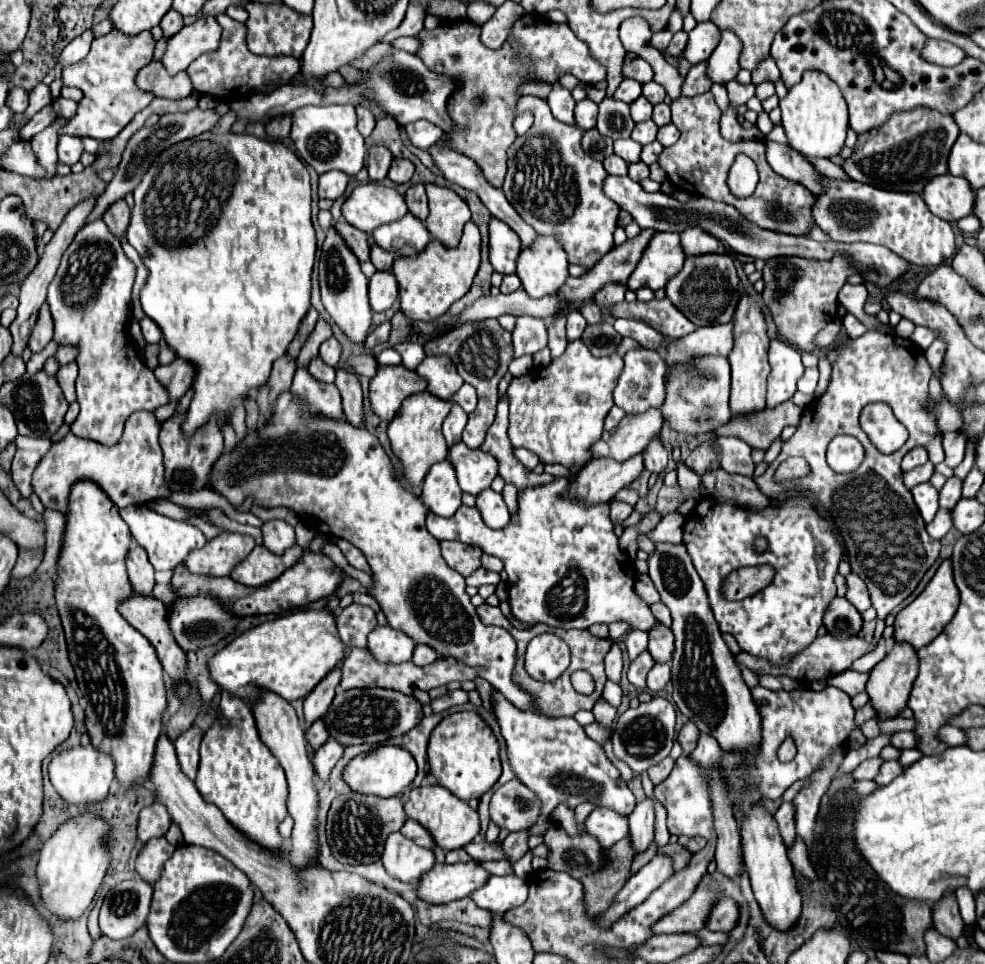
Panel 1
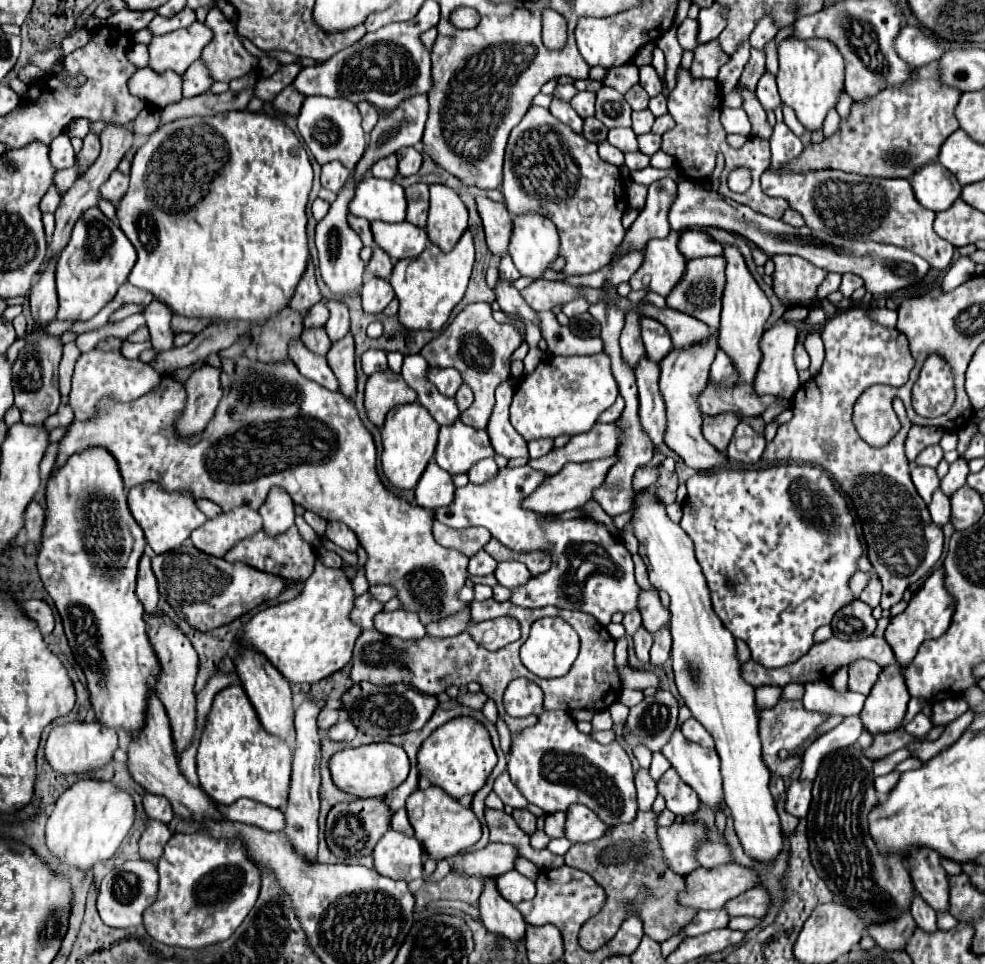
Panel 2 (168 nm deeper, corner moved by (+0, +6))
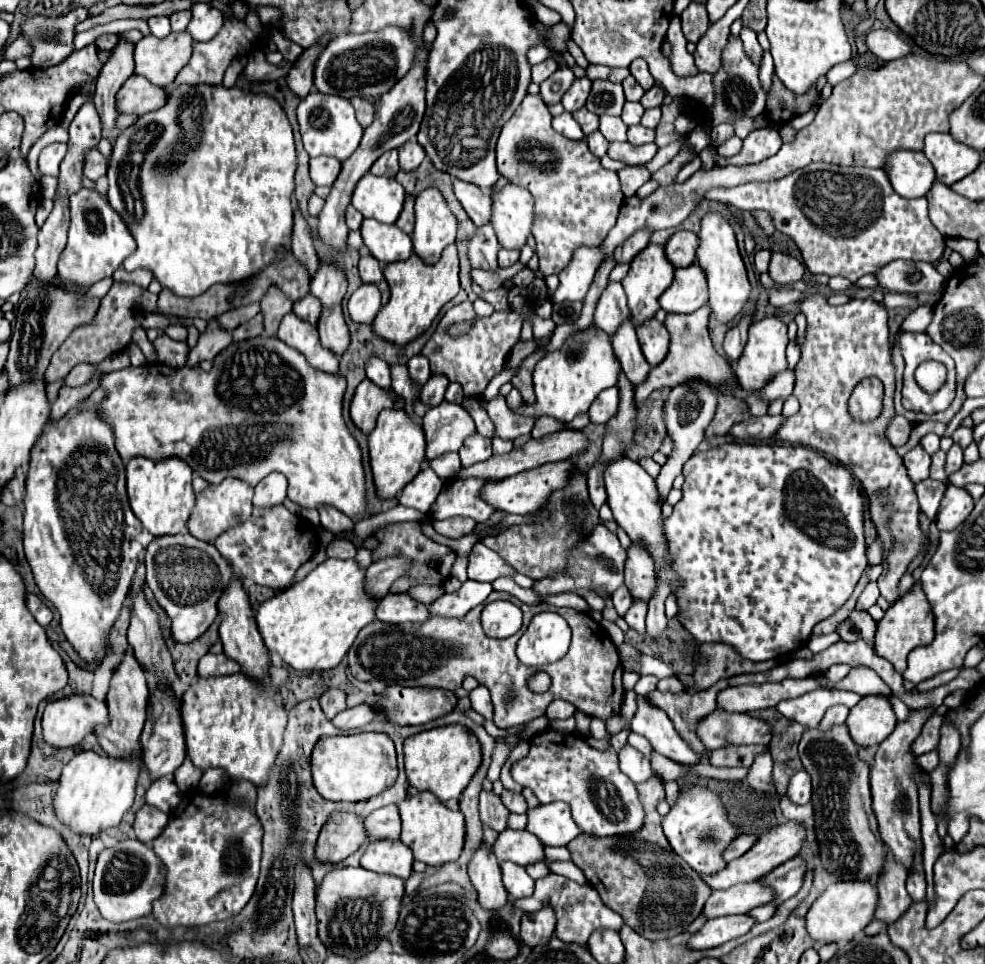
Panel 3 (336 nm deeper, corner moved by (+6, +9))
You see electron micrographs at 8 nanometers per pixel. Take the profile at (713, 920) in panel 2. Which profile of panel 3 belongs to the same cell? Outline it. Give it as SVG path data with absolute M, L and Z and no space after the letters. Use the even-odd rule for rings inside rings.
M757 879L753 883L739 883L737 887L729 887L725 891L713 891L705 903L703 915L707 919L713 919L733 913L749 913L753 907L771 901L773 901L773 889L765 887L761 879Z

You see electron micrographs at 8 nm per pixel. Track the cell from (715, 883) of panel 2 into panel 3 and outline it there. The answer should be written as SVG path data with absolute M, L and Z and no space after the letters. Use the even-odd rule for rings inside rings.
M783 821L783 823L775 825L775 827L771 827L767 833L763 833L763 835L759 837L759 841L751 847L749 853L745 853L743 857L739 857L739 859L727 863L727 867L725 867L723 871L715 873L715 875L709 875L709 877L703 875L703 879L705 879L705 883L707 883L713 891L717 891L717 889L729 889L729 887L733 887L733 885L737 885L737 883L749 883L749 881L753 881L753 879L761 879L763 875L767 875L769 871L773 871L773 869L779 867L781 863L785 863L785 861L789 861L791 857L795 857L795 855L801 851L801 847L803 847L803 843L805 843L805 837L807 837L807 835L805 835L805 825L803 825L803 823Z

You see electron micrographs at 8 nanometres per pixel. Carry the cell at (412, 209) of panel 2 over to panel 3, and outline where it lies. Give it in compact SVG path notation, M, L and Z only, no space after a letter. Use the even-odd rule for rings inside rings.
M407 195L407 199L405 199L405 207L403 207L403 211L401 211L399 219L395 221L395 225L397 225L401 231L405 231L407 235L411 235L411 233L413 233L413 227L415 227L413 205L415 205L415 199L413 199L411 195Z

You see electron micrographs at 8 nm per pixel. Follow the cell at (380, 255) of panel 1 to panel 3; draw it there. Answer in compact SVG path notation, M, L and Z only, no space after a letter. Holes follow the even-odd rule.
M367 253L361 255L359 275L361 275L363 283L379 283L383 279L383 271L381 271L379 261L373 255L367 255Z

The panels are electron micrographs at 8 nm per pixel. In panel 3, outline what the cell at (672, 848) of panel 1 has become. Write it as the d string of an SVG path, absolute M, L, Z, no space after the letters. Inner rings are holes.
M739 835L739 837L725 849L725 853L723 853L725 861L733 861L733 859L745 855L745 853L753 847L753 843L757 843L757 837L755 837L755 835Z

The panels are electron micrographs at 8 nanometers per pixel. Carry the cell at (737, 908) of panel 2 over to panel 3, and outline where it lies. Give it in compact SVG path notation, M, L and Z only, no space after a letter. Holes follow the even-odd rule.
M795 855L793 859L789 859L787 863L779 865L777 869L773 869L771 873L765 875L763 883L775 889L775 905L781 905L785 899L797 895L797 891L803 885L803 877L805 877L805 859L801 855Z

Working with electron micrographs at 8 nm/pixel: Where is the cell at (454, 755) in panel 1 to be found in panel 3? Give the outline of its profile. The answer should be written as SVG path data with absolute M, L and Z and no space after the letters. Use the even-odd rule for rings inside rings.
M443 725L415 733L403 741L405 775L417 791L431 791L439 801L457 799L481 763L481 745L463 725Z

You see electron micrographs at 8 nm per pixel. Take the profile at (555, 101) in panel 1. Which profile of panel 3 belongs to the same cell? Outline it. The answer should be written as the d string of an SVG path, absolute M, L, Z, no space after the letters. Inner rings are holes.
M565 111L563 115L559 115L559 117L553 117L553 129L555 129L557 133L561 133L563 137L573 139L573 141L585 139L581 127L577 125L577 121L575 121L575 119L571 117L571 113L567 113L567 111Z

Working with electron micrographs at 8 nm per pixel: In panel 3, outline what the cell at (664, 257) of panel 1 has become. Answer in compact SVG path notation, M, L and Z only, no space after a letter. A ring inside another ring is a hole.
M649 243L645 247L645 251L641 251L629 267L629 273L625 275L625 279L621 281L625 295L627 295L627 307L631 311L631 321L637 323L645 323L645 319L653 319L655 313L659 311L659 297L661 293L671 285L673 281L673 265L667 261L663 245L653 245Z

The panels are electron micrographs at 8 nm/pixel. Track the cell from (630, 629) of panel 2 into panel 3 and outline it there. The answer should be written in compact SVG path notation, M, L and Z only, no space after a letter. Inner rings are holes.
M621 585L621 589L617 589L613 595L611 595L611 599L613 599L613 605L615 605L615 609L617 609L617 613L619 615L625 615L625 611L631 607L631 603L633 603L633 597L629 595L629 589L625 587L625 585Z

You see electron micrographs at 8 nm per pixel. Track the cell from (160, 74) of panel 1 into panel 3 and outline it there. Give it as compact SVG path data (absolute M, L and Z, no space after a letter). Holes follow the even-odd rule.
M131 75L117 93L117 111L129 115L143 115L157 111L167 101L167 89L149 83L141 75Z

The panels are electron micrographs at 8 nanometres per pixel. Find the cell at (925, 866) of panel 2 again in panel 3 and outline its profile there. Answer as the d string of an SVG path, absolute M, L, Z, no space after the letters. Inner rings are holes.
M925 707L921 711L911 711L905 723L897 723L895 731L877 747L875 759L871 763L871 795L873 811L879 821L879 833L885 845L893 851L895 859L905 867L911 867L913 853L921 845L921 823L919 823L919 801L917 801L917 783L915 771L919 771L915 755L911 751L913 741L921 733L923 723L935 713L935 707Z

